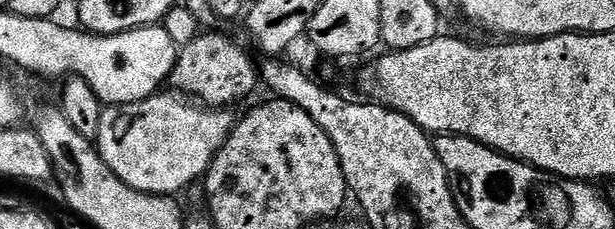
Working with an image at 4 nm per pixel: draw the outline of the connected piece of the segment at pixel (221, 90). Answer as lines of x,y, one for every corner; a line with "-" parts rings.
202,32
196,40
181,47
178,59
168,79
175,91
204,100
210,108
230,108
237,98
246,98
260,86
260,70
242,46
237,46
223,32

